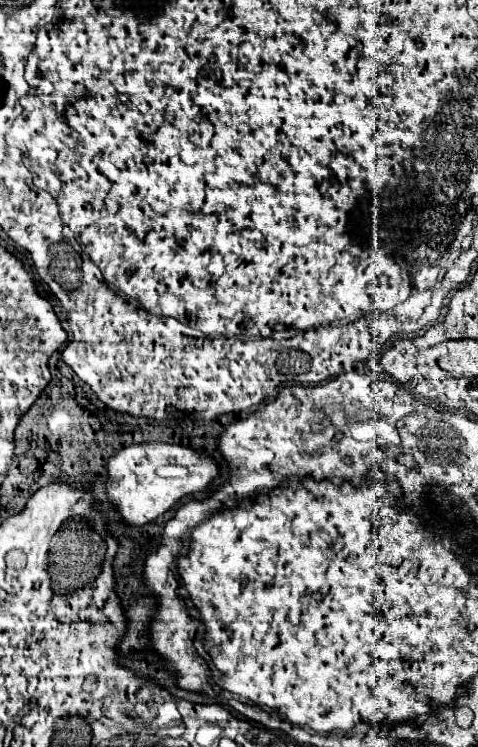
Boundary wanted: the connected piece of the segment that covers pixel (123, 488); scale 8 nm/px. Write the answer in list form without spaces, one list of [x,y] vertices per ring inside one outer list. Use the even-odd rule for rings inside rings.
[[[141,443],[129,445],[117,451],[107,461],[105,493],[109,503],[119,513],[119,523],[125,527],[141,527],[167,509],[171,509],[181,497],[193,495],[205,489],[219,473],[213,459],[205,457],[201,451],[173,443]]]

